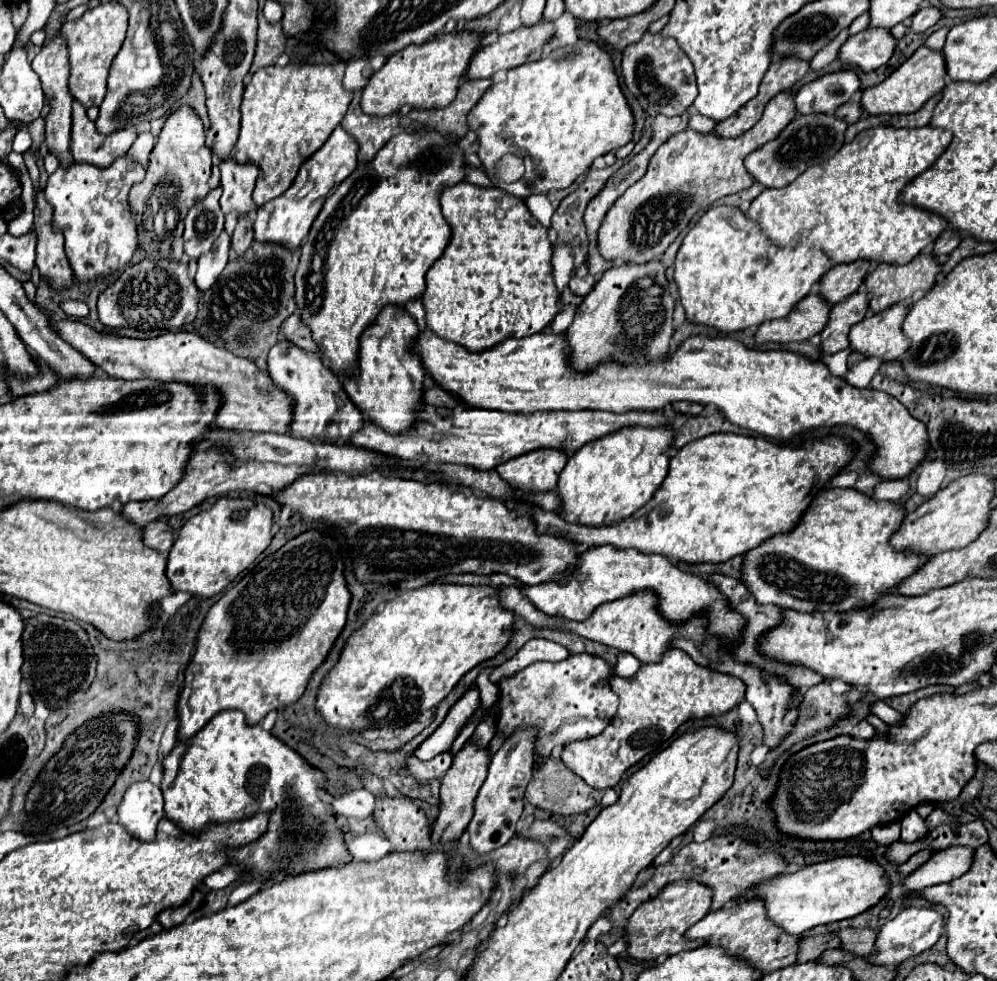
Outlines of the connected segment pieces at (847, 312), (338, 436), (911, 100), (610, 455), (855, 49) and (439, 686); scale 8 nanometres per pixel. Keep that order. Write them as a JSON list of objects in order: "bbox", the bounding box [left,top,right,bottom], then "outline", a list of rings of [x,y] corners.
[{"bbox":[821,290,869,354],"outline":[[[859,290],[845,298],[843,302],[833,304],[829,314],[829,324],[821,332],[821,350],[823,354],[837,354],[849,348],[849,330],[861,322],[867,314],[869,298],[865,290]]]},{"bbox":[267,340,363,442],"outline":[[[279,340],[267,356],[267,370],[275,384],[285,392],[295,396],[295,412],[293,412],[293,434],[319,442],[347,442],[351,434],[355,434],[363,426],[363,416],[347,392],[343,392],[341,378],[329,368],[329,364],[321,356],[309,356],[303,348],[291,344],[289,340]]]},{"bbox":[861,46,945,114],"outline":[[[921,46],[907,62],[903,62],[887,80],[883,80],[879,86],[867,88],[861,96],[861,104],[865,112],[869,114],[907,114],[917,112],[935,92],[941,92],[945,88],[945,56],[941,50],[931,50],[927,46]]]},{"bbox":[557,426,677,526],"outline":[[[631,426],[611,432],[575,452],[557,484],[563,496],[563,520],[583,526],[611,526],[645,506],[669,470],[669,448],[677,430],[669,426]]]},{"bbox":[839,28,895,72],"outline":[[[867,28],[857,36],[851,36],[841,52],[839,60],[861,68],[863,72],[877,70],[879,66],[887,64],[895,52],[895,38],[887,28]]]},{"bbox":[317,584,515,732],"outline":[[[429,584],[417,590],[405,590],[395,600],[387,602],[381,612],[375,612],[375,616],[347,640],[337,666],[319,688],[317,710],[327,724],[353,728],[355,732],[369,726],[407,726],[425,710],[435,708],[471,668],[497,656],[509,644],[513,618],[515,614],[501,606],[497,586]]]}]

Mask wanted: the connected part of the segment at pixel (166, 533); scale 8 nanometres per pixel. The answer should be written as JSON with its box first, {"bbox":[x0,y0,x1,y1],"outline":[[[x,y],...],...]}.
{"bbox":[145,520,173,554],"outline":[[[155,520],[155,522],[157,524],[151,524],[145,528],[145,544],[167,554],[173,546],[173,530],[161,520]]]}

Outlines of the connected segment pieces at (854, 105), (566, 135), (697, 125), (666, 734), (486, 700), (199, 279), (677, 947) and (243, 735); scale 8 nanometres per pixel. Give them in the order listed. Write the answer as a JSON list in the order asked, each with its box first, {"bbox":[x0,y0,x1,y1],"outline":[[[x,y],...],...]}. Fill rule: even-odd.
[{"bbox":[835,100,863,124],"outline":[[[849,100],[849,102],[847,102],[847,104],[843,104],[843,106],[839,106],[839,108],[837,108],[837,112],[835,112],[835,116],[839,116],[839,118],[847,120],[849,124],[857,122],[857,120],[861,118],[861,114],[863,114],[861,104],[859,104],[859,102],[853,102],[853,100]]]},{"bbox":[469,40,635,198],"outline":[[[577,40],[573,46],[551,50],[541,60],[511,68],[507,78],[495,82],[469,114],[469,128],[479,134],[479,158],[483,160],[487,176],[495,186],[517,198],[569,188],[585,170],[591,168],[597,156],[605,156],[607,152],[625,146],[633,138],[633,124],[635,118],[619,86],[611,54],[589,40]],[[503,154],[515,154],[525,162],[525,174],[517,182],[507,184],[497,180],[495,170]]]},{"bbox":[689,114,719,132],"outline":[[[693,114],[691,116],[691,120],[689,120],[689,128],[693,128],[693,130],[699,130],[699,132],[713,132],[715,128],[717,128],[717,124],[719,122],[715,122],[715,120],[711,120],[711,118],[705,118],[705,116],[701,116],[701,114]]]},{"bbox":[561,650,745,790],"outline":[[[665,650],[657,664],[643,664],[631,678],[611,676],[609,686],[619,696],[619,706],[609,726],[593,738],[569,742],[561,752],[563,764],[597,790],[615,788],[627,768],[669,740],[689,718],[727,712],[745,698],[745,684],[739,678],[701,668],[679,650]]]},{"bbox":[477,668,499,710],"outline":[[[491,668],[489,670],[483,670],[477,678],[477,686],[481,690],[481,708],[483,710],[489,710],[491,704],[497,700],[497,694],[499,694],[499,688],[495,688],[491,682],[489,682],[489,674],[491,674]]]},{"bbox":[195,232,231,292],"outline":[[[221,232],[221,236],[215,240],[211,252],[203,254],[197,260],[197,274],[195,274],[195,284],[197,288],[203,292],[205,288],[211,288],[211,284],[215,284],[217,276],[221,274],[221,270],[225,268],[227,260],[229,260],[229,246],[231,246],[231,238],[227,232]]]},{"bbox":[625,880,711,960],"outline":[[[681,880],[675,884],[669,884],[657,898],[641,904],[635,914],[629,918],[625,934],[629,936],[629,954],[635,960],[657,960],[659,956],[671,956],[679,954],[683,950],[693,950],[703,946],[707,940],[691,940],[685,936],[685,932],[699,922],[711,908],[711,888],[695,882],[695,880]]]},{"bbox":[161,710,353,882],"outline":[[[223,710],[219,714],[215,714],[205,728],[201,728],[193,738],[189,740],[181,740],[175,744],[175,748],[165,756],[163,760],[163,784],[161,784],[161,790],[163,790],[163,796],[165,796],[165,816],[173,822],[177,822],[185,832],[191,832],[191,834],[199,834],[203,830],[205,824],[209,822],[233,822],[233,820],[239,820],[239,818],[249,818],[249,816],[255,816],[257,812],[269,812],[271,814],[271,820],[269,820],[269,828],[267,832],[261,836],[259,840],[259,846],[257,848],[239,848],[239,850],[229,850],[229,856],[231,856],[231,862],[237,862],[237,864],[249,864],[251,870],[249,874],[251,876],[263,876],[267,878],[269,882],[279,882],[283,880],[285,876],[291,876],[291,874],[299,874],[299,872],[309,872],[309,870],[321,870],[321,868],[331,868],[331,866],[339,866],[339,864],[345,864],[345,862],[351,862],[353,858],[349,856],[349,852],[345,850],[345,840],[343,840],[343,832],[341,828],[337,826],[337,818],[331,814],[331,804],[325,804],[319,796],[317,796],[317,790],[325,788],[325,774],[313,766],[309,766],[295,750],[291,750],[287,744],[283,744],[281,740],[277,740],[271,732],[265,732],[259,724],[255,726],[249,726],[245,722],[245,716],[243,712],[237,712],[237,710]]]}]

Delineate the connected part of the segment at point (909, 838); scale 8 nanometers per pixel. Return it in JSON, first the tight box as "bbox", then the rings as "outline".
{"bbox":[901,810,927,842],"outline":[[[911,810],[905,818],[903,818],[903,828],[901,828],[901,840],[905,842],[913,842],[913,840],[919,840],[927,834],[927,824],[925,820],[915,812]]]}

